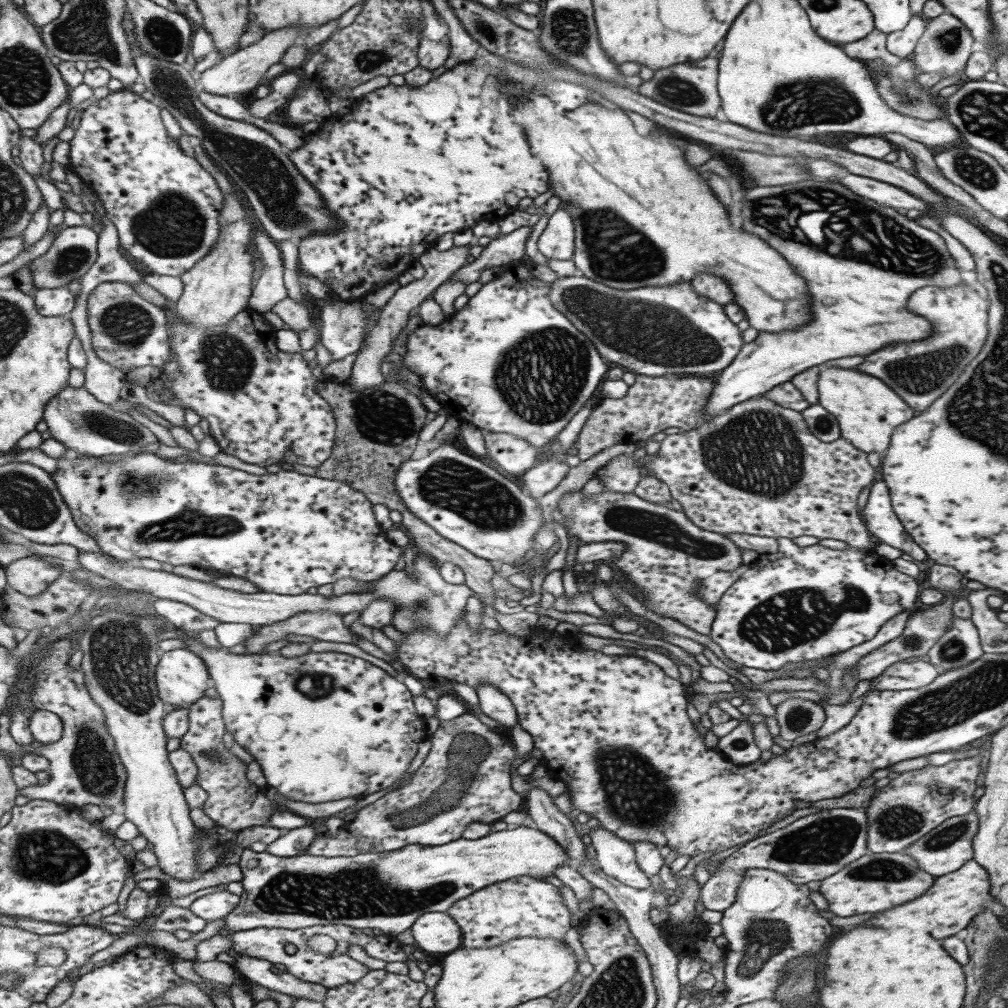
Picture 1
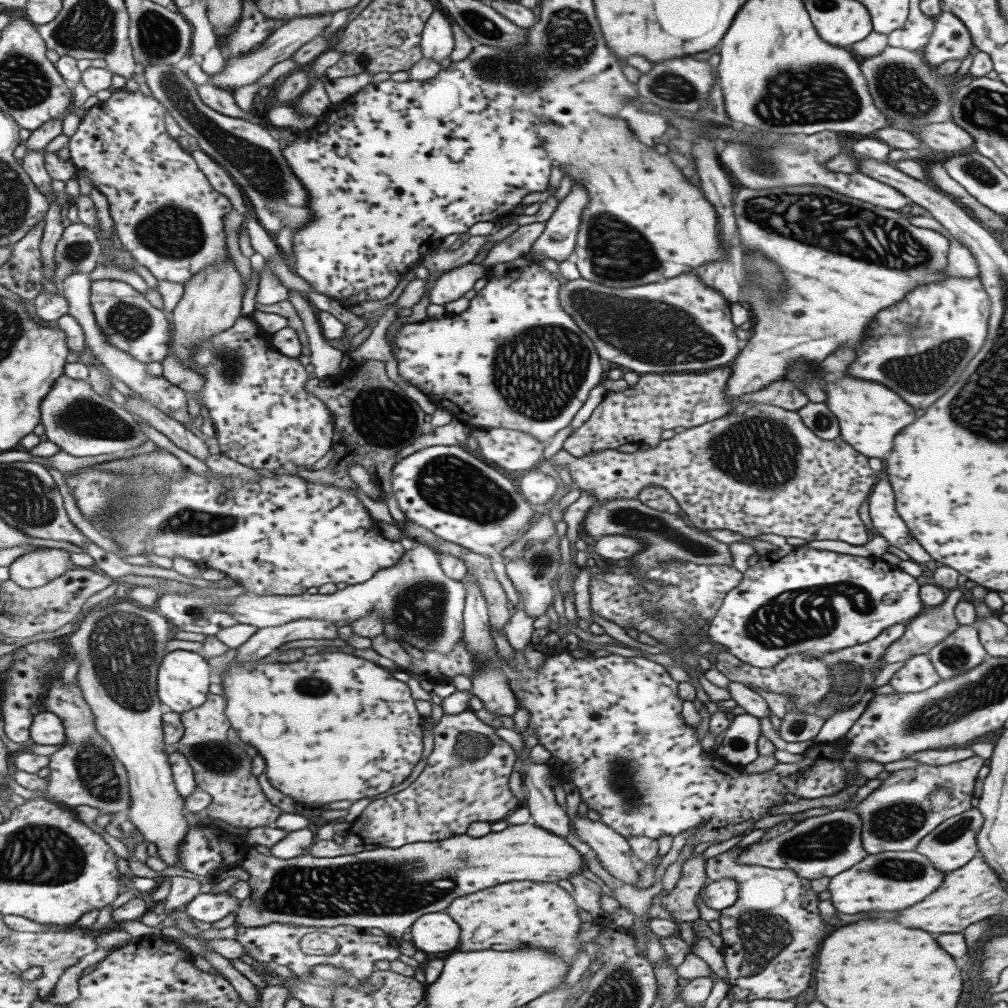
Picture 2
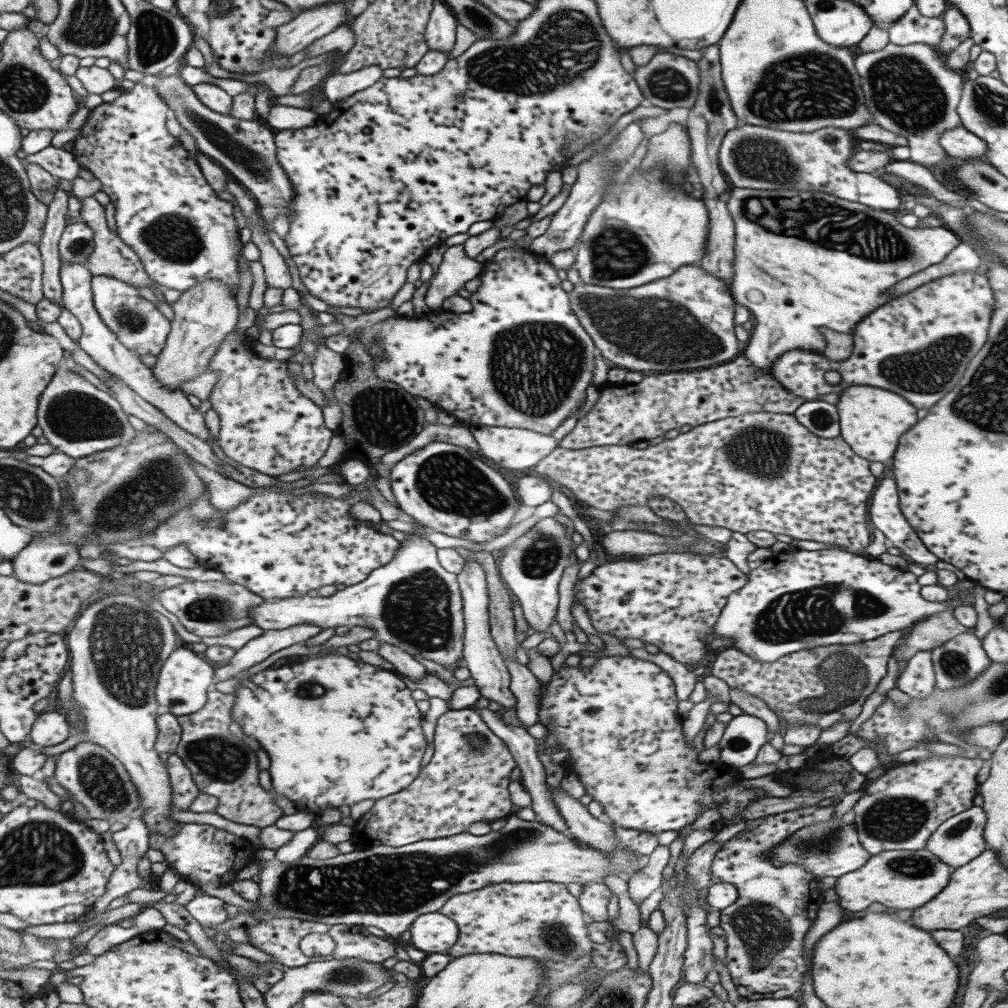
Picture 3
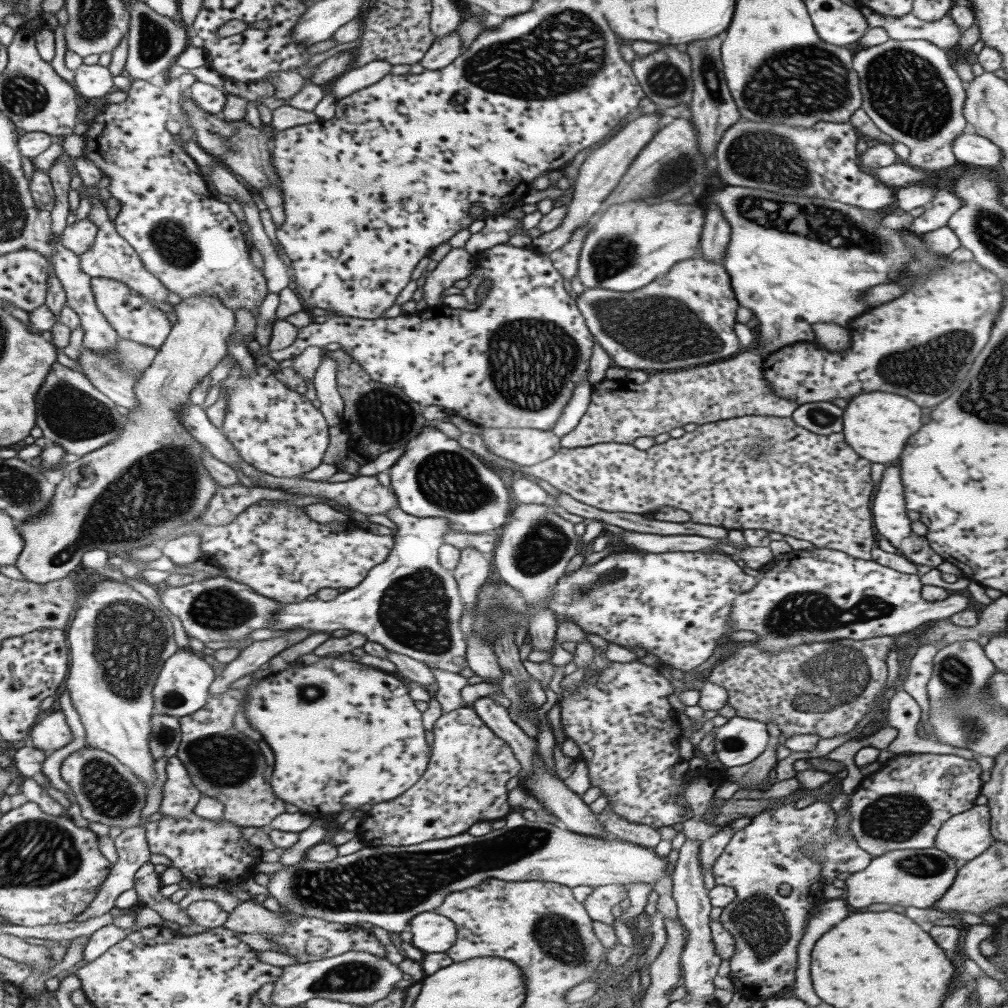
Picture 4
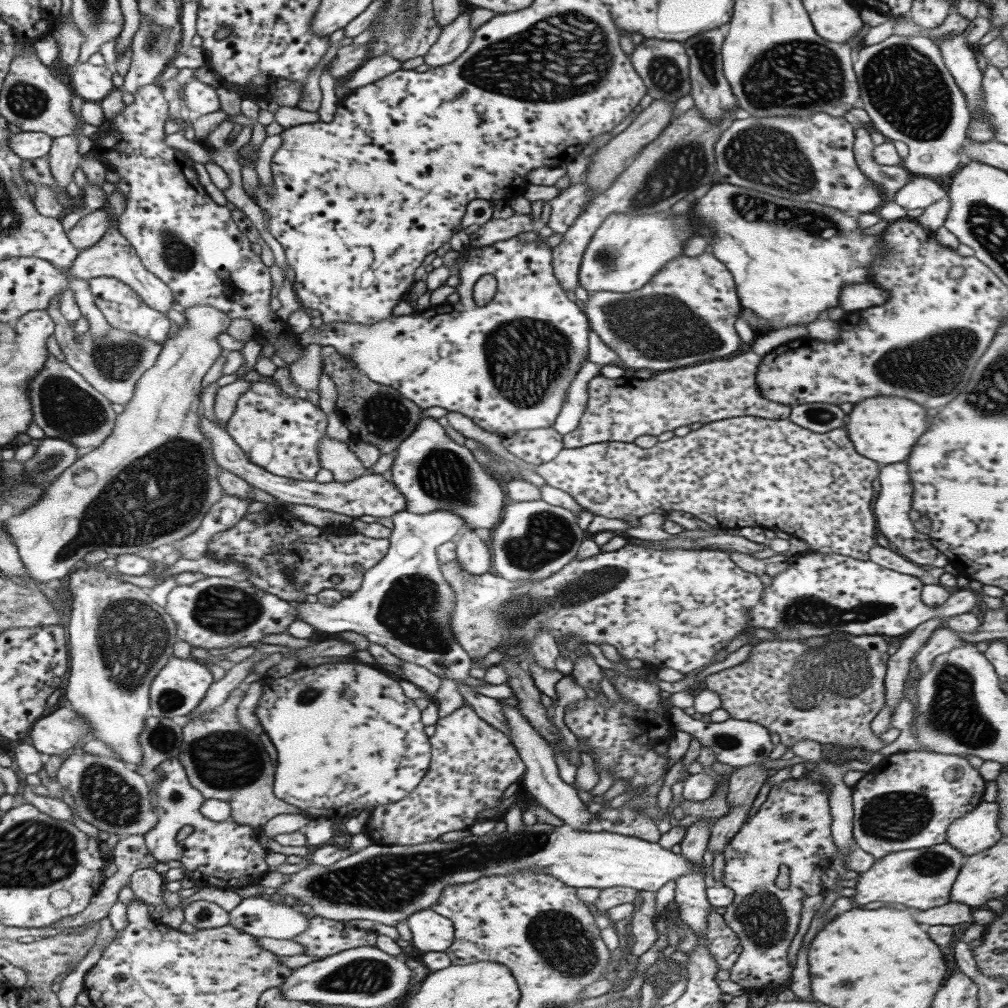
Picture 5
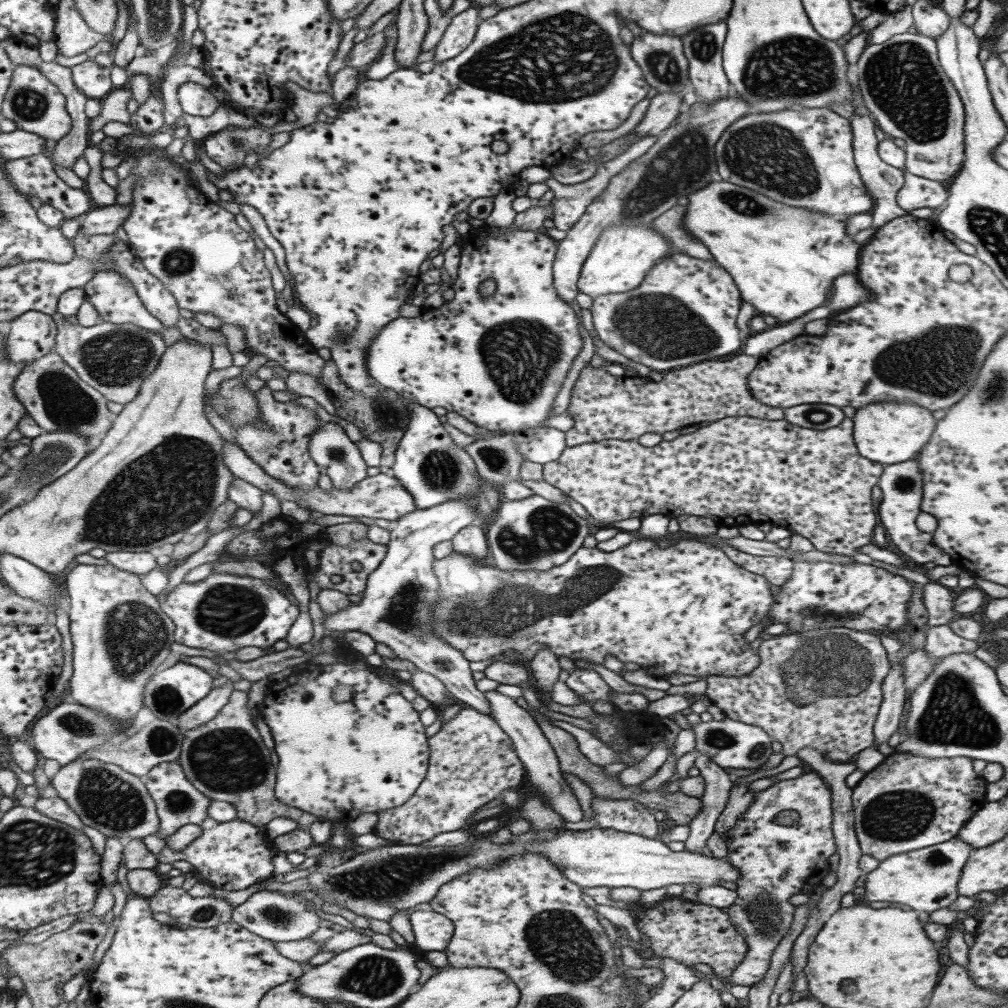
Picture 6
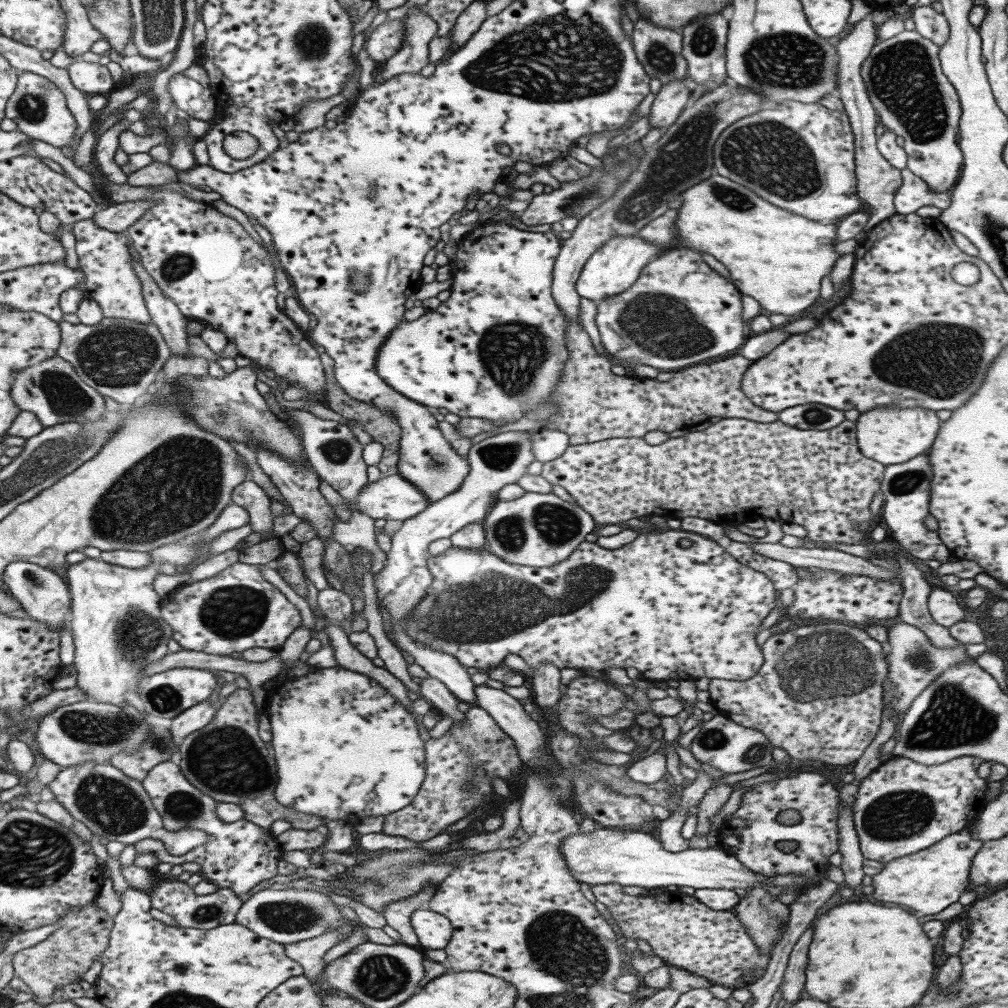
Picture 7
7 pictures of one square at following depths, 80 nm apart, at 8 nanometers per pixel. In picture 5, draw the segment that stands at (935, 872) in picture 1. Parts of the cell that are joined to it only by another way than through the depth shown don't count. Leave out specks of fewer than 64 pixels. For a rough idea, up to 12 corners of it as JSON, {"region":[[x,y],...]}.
{"region":[[998,804],[951,822],[946,842],[966,858],[993,846]]}

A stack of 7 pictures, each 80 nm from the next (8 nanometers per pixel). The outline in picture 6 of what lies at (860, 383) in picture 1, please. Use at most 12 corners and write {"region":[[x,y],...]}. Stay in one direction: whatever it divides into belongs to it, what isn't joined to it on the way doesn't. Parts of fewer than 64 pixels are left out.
{"region":[[915,404],[857,408],[859,456],[885,465],[917,458],[935,428]]}

